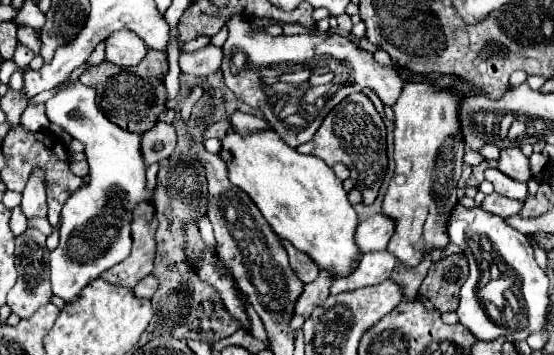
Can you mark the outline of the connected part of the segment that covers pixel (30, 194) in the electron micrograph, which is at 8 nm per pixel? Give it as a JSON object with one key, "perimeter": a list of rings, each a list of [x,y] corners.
{"perimeter":[[[35,168],[23,190],[21,210],[27,218],[41,216],[47,218],[47,194],[45,194],[45,170]]]}

